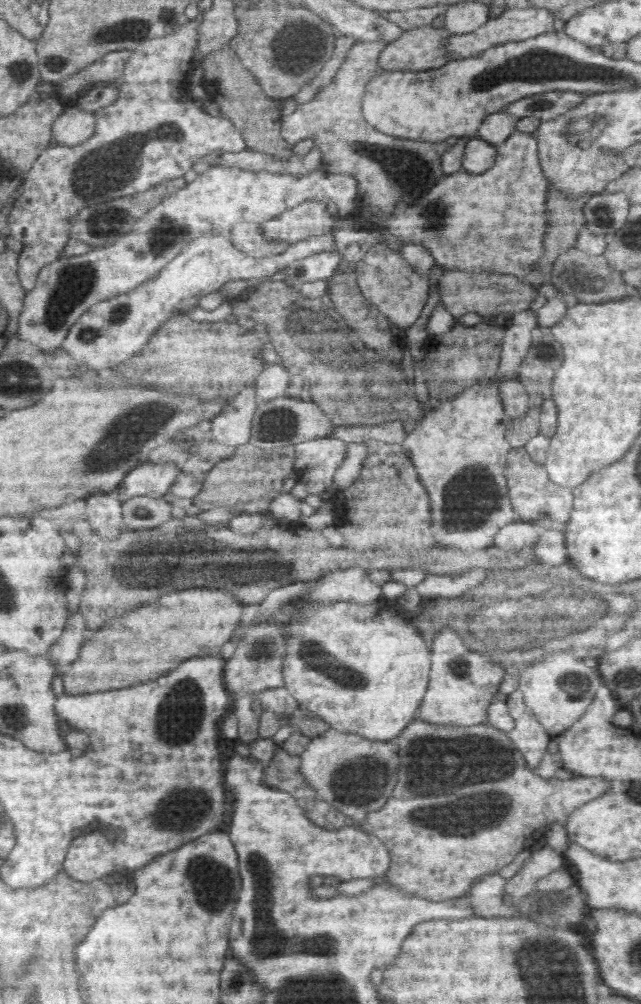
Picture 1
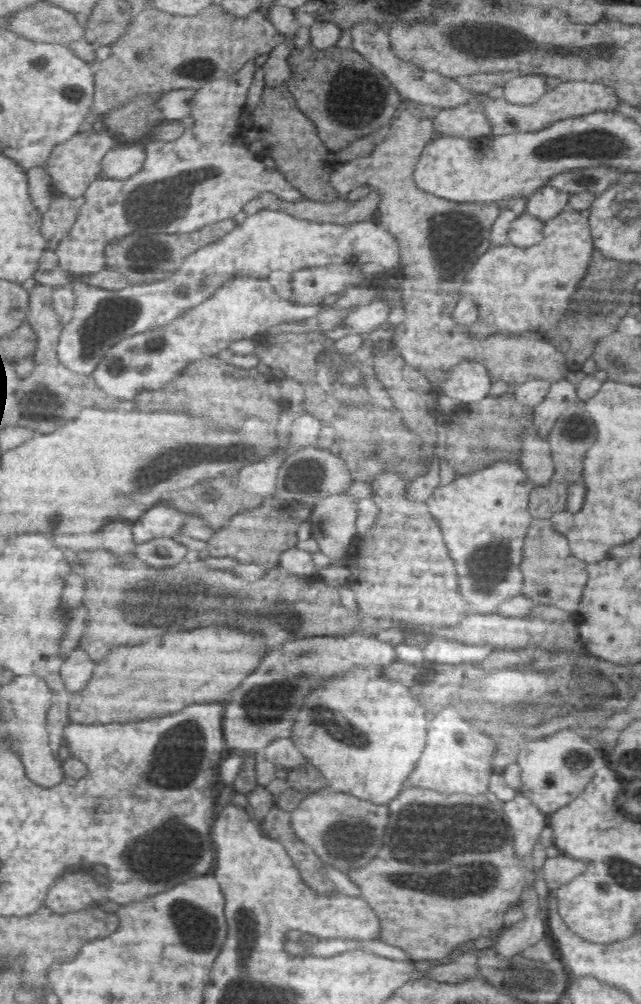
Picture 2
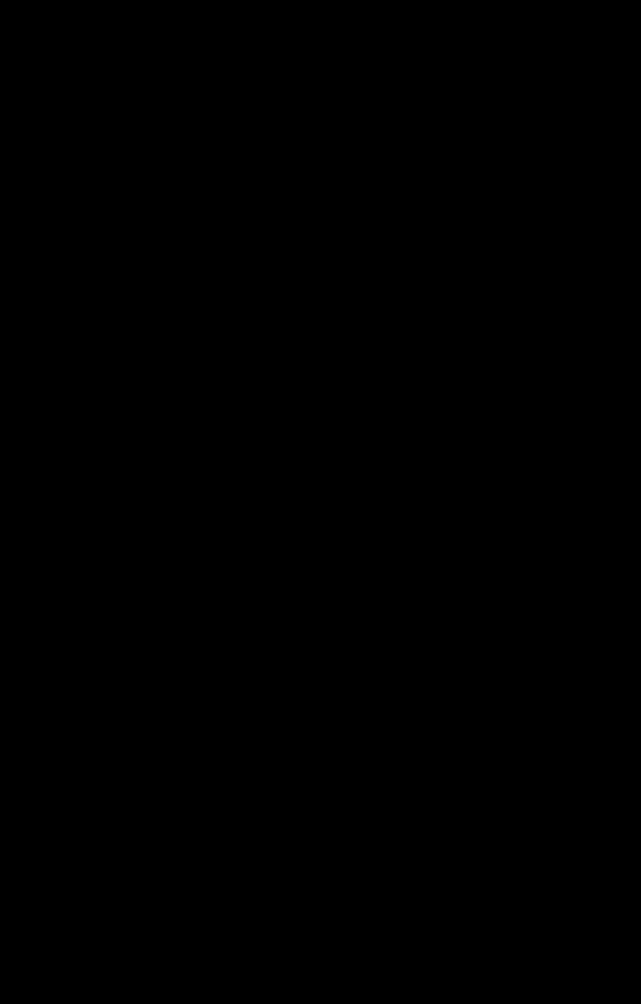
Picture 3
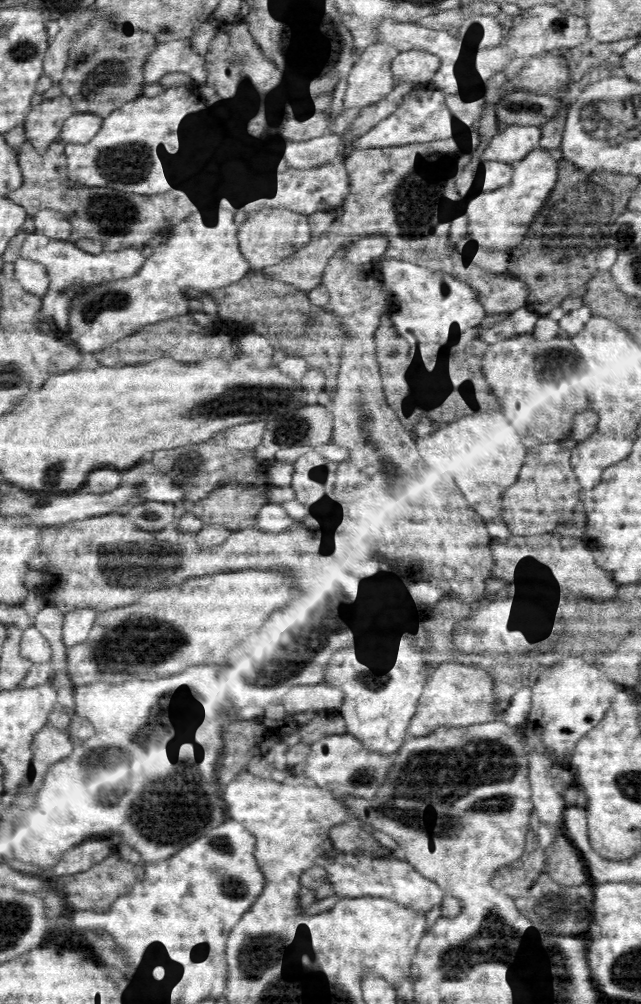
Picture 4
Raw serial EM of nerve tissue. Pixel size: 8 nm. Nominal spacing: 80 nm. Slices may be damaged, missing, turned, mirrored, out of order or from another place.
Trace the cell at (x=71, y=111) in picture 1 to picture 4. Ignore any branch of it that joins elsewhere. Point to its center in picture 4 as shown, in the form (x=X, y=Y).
(x=79, y=128)

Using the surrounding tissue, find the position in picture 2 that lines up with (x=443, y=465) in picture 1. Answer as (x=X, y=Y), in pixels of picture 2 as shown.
(x=463, y=533)

